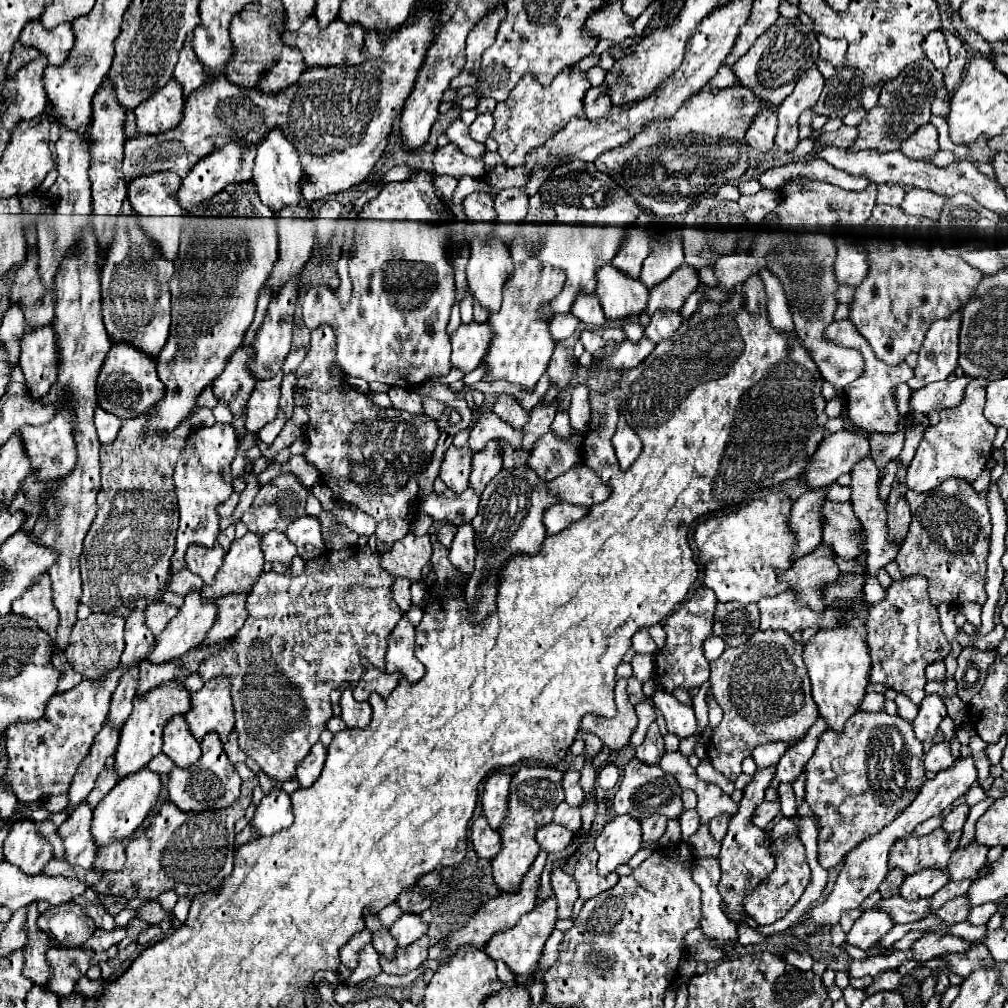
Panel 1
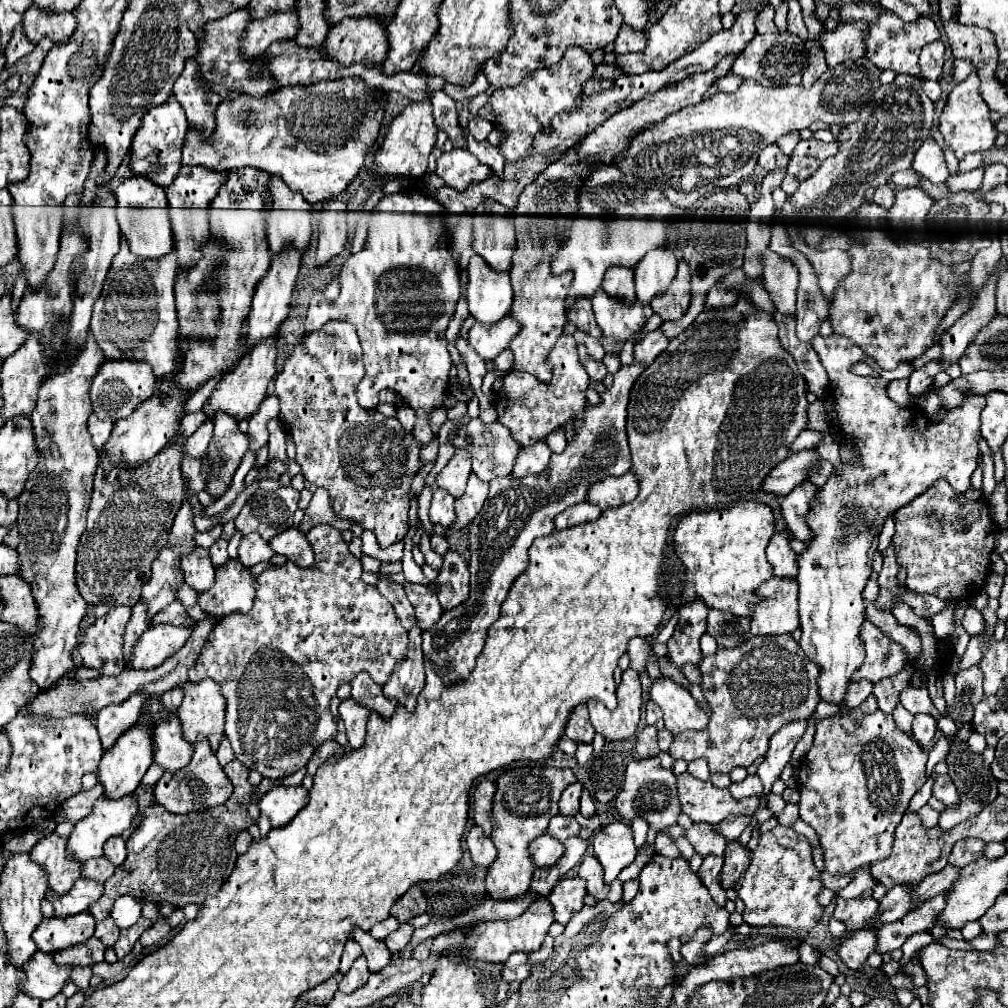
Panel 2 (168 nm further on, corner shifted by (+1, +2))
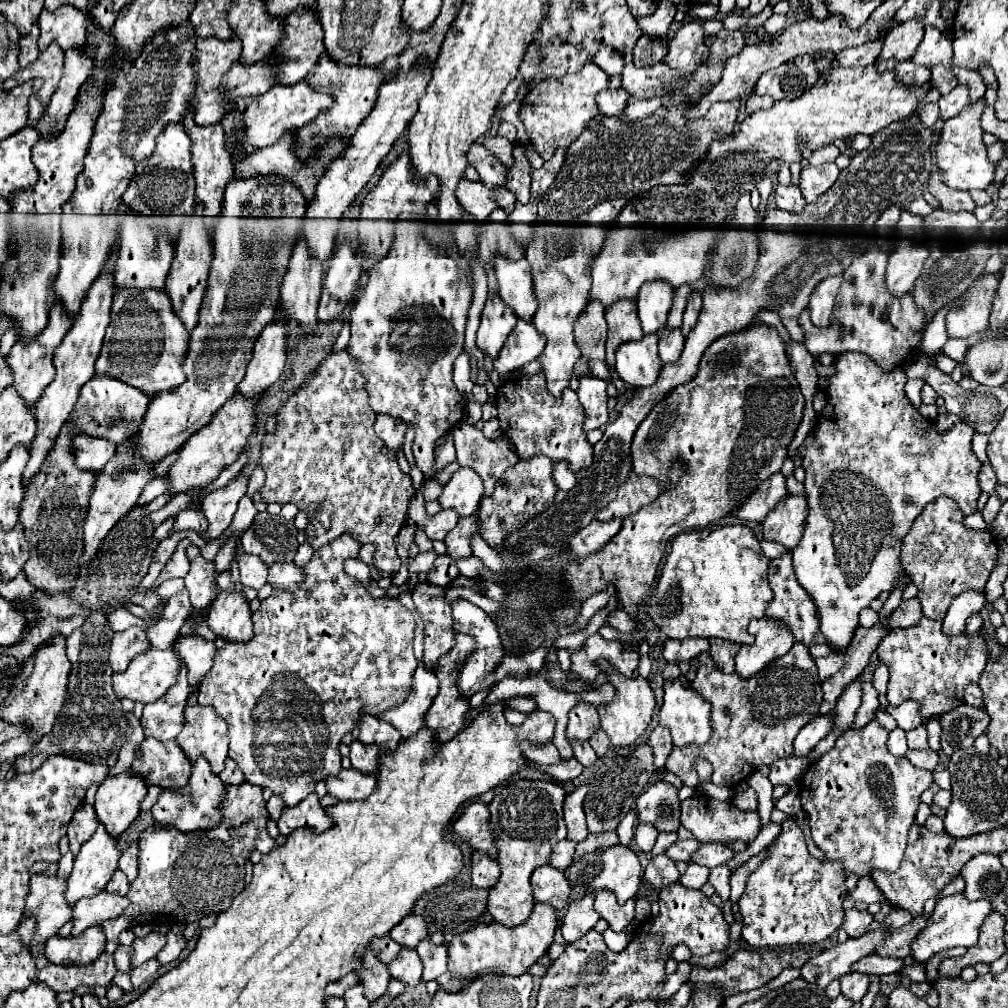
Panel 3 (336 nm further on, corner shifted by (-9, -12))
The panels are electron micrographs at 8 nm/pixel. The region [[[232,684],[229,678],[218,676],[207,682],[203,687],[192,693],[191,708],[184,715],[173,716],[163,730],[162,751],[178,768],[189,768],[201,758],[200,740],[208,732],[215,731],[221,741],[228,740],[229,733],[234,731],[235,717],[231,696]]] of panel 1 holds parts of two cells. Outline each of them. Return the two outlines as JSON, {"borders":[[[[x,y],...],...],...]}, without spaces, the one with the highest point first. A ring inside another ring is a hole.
{"borders":[[[[218,676],[207,682],[203,687],[192,693],[191,708],[184,714],[186,724],[189,724],[191,734],[201,740],[208,732],[215,731],[221,741],[225,743],[228,740],[229,733],[234,731],[235,717],[234,707],[231,696],[232,684],[229,678]]],[[[184,715],[173,716],[165,726],[162,751],[178,768],[189,768],[201,758],[201,743],[191,734]]]]}

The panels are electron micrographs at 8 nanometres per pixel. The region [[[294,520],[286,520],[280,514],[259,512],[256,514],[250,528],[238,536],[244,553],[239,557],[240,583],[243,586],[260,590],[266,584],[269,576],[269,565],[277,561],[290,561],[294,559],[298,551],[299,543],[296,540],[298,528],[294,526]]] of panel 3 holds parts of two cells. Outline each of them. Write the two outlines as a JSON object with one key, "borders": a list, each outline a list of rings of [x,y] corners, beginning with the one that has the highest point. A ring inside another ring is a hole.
{"borders":[[[[259,512],[250,528],[238,536],[244,553],[262,558],[266,565],[277,561],[290,561],[298,551],[298,528],[294,520],[286,520],[280,514]]],[[[243,553],[239,557],[240,583],[243,586],[260,590],[269,576],[269,565],[254,554]]]]}

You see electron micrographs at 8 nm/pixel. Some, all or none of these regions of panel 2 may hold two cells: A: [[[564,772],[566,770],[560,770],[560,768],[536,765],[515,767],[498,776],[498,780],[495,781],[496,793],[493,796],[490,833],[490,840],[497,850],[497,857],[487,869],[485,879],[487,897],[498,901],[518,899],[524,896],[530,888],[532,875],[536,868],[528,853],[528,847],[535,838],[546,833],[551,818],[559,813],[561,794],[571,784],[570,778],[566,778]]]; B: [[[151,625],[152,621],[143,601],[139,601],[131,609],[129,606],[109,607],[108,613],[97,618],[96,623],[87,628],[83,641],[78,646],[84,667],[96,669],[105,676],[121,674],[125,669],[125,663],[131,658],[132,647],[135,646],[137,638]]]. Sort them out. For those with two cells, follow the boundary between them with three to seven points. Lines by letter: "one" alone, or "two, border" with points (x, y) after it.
A: one
B: two, border (131, 609), (122, 636), (122, 652), (126, 661)

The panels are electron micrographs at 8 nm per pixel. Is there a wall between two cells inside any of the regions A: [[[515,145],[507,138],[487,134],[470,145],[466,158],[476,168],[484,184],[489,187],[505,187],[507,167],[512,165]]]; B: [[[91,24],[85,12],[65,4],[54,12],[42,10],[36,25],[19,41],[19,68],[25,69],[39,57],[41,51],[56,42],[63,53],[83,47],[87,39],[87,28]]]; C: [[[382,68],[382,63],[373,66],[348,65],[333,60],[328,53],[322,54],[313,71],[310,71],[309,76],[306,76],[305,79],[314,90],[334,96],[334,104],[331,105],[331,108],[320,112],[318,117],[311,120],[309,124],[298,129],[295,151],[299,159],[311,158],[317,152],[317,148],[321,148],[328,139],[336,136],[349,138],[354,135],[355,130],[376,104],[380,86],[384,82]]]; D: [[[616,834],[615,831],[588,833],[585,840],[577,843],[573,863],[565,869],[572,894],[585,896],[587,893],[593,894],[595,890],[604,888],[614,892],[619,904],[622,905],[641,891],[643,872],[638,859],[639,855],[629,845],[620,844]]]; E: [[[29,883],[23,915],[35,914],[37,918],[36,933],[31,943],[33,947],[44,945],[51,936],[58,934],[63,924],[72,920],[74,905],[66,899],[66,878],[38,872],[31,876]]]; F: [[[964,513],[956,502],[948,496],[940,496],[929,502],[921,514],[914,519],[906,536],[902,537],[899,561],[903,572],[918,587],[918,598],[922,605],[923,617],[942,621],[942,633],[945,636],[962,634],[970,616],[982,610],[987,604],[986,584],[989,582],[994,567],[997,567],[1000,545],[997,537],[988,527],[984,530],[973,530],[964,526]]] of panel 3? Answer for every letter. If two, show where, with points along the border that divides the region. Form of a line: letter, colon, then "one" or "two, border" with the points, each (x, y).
A: two, border (480, 140), (480, 143), (506, 167)
B: two, border (36, 24), (39, 30), (36, 43), (41, 50)
C: one
D: two, border (619, 843), (598, 848), (584, 855), (579, 860), (573, 861)
E: one
F: two, border (984, 592), (962, 591), (951, 600), (943, 615), (943, 619)

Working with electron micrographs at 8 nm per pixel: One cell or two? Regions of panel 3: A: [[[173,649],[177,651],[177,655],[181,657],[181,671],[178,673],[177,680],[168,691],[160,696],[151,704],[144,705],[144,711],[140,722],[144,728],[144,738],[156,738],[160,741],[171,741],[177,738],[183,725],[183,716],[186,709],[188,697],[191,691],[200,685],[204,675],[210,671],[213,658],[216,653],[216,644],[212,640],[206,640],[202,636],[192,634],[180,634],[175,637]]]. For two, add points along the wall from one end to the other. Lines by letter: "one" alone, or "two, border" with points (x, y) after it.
A: two, border (182, 662), (186, 668), (186, 679), (193, 688)

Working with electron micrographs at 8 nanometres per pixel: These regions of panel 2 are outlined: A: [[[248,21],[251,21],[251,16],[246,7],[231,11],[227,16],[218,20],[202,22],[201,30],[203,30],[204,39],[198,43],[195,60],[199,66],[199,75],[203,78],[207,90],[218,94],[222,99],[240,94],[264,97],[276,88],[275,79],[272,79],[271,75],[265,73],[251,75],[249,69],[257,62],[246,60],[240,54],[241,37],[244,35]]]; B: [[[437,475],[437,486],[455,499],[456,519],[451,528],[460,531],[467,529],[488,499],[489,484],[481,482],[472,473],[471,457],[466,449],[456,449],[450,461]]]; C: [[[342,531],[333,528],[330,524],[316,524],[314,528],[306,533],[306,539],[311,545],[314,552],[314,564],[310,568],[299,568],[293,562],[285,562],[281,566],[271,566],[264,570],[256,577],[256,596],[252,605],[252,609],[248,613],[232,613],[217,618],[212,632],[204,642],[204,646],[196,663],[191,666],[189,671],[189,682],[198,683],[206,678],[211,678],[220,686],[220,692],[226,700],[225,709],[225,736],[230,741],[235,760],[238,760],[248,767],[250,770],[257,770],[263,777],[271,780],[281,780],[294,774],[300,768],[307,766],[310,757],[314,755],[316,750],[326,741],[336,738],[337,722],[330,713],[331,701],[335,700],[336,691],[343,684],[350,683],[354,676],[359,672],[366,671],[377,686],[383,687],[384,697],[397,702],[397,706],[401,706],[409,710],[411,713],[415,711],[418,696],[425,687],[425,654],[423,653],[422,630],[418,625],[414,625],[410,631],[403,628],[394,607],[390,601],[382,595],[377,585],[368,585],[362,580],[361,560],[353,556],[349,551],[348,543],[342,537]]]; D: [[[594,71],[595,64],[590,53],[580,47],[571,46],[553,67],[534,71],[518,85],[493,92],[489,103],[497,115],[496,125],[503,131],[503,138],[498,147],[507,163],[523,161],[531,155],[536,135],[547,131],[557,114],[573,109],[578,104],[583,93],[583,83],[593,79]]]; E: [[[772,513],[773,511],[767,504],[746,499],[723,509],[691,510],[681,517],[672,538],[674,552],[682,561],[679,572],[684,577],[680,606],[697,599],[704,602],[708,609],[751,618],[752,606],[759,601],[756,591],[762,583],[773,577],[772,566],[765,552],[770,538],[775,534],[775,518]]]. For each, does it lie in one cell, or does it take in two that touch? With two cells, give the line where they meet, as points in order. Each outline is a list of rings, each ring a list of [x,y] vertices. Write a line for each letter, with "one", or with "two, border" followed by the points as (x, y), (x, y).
A: one
B: two, border (471, 472), (467, 477), (464, 491), (455, 499)
C: two, border (408, 631), (405, 657), (394, 667), (383, 687)
D: one
E: one

